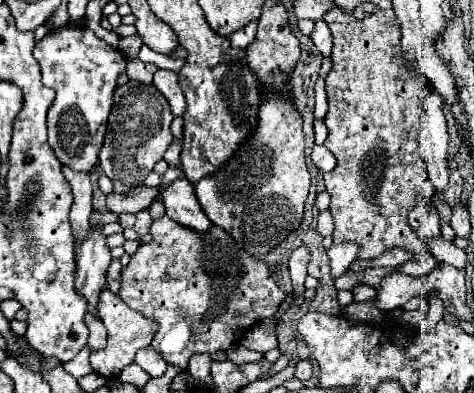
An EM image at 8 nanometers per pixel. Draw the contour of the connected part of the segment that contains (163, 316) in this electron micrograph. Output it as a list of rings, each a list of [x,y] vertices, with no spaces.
[[[164,215],[152,223],[150,235],[152,241],[140,243],[138,251],[132,255],[130,265],[122,271],[120,299],[130,309],[158,323],[152,347],[166,359],[166,363],[176,365],[182,371],[186,371],[188,359],[194,353],[226,351],[234,343],[240,343],[244,333],[254,323],[272,317],[286,297],[276,285],[270,267],[264,261],[254,259],[242,247],[238,249],[238,243],[232,239],[232,235],[228,235],[228,231],[218,225],[212,225],[206,233],[198,233]]]

